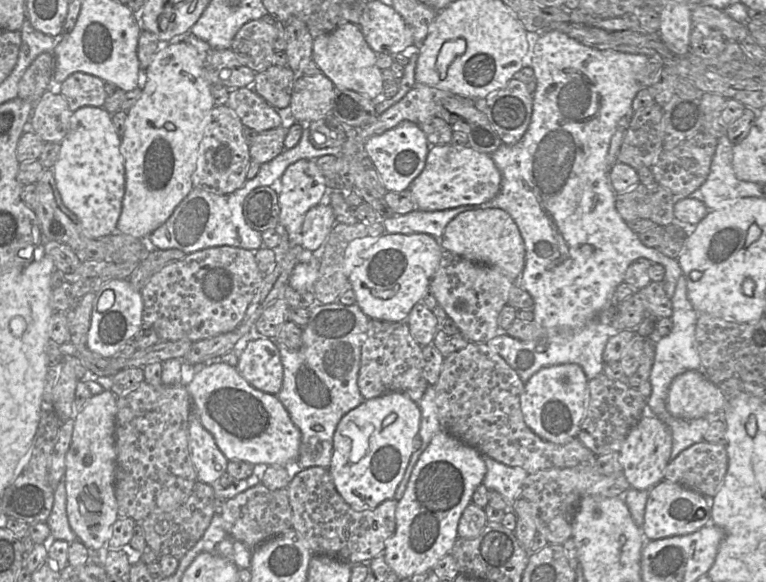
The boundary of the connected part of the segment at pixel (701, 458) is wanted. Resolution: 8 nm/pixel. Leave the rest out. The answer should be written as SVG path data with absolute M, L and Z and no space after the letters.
M702 440L670 460L664 471L664 479L714 498L724 481L727 468L726 445Z

